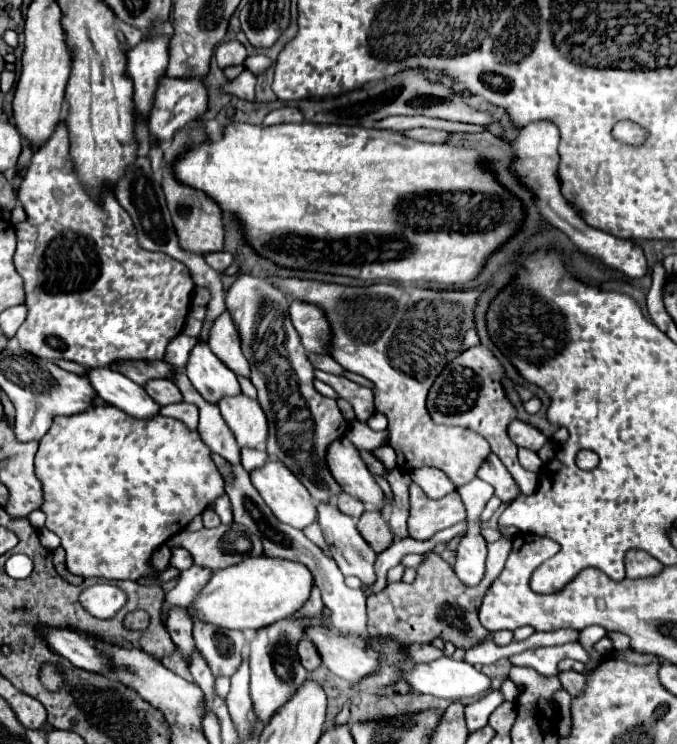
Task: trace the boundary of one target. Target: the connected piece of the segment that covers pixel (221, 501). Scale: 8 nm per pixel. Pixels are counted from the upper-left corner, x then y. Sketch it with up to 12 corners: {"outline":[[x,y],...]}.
{"outline":[[228,496],[216,498],[214,512],[222,524],[232,524],[232,502]]}

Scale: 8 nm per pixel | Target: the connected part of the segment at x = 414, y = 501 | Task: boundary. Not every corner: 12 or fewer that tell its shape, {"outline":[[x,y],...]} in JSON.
{"outline":[[410,484],[408,532],[426,540],[466,518],[458,492],[430,500]]}

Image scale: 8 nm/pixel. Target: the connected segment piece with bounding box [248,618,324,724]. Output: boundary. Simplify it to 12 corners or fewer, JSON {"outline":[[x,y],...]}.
{"outline":[[280,620],[250,642],[252,712],[272,720],[308,680],[296,644],[322,620]]}

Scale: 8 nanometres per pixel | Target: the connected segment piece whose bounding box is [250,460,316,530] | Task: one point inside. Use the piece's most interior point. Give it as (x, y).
(289, 501)

